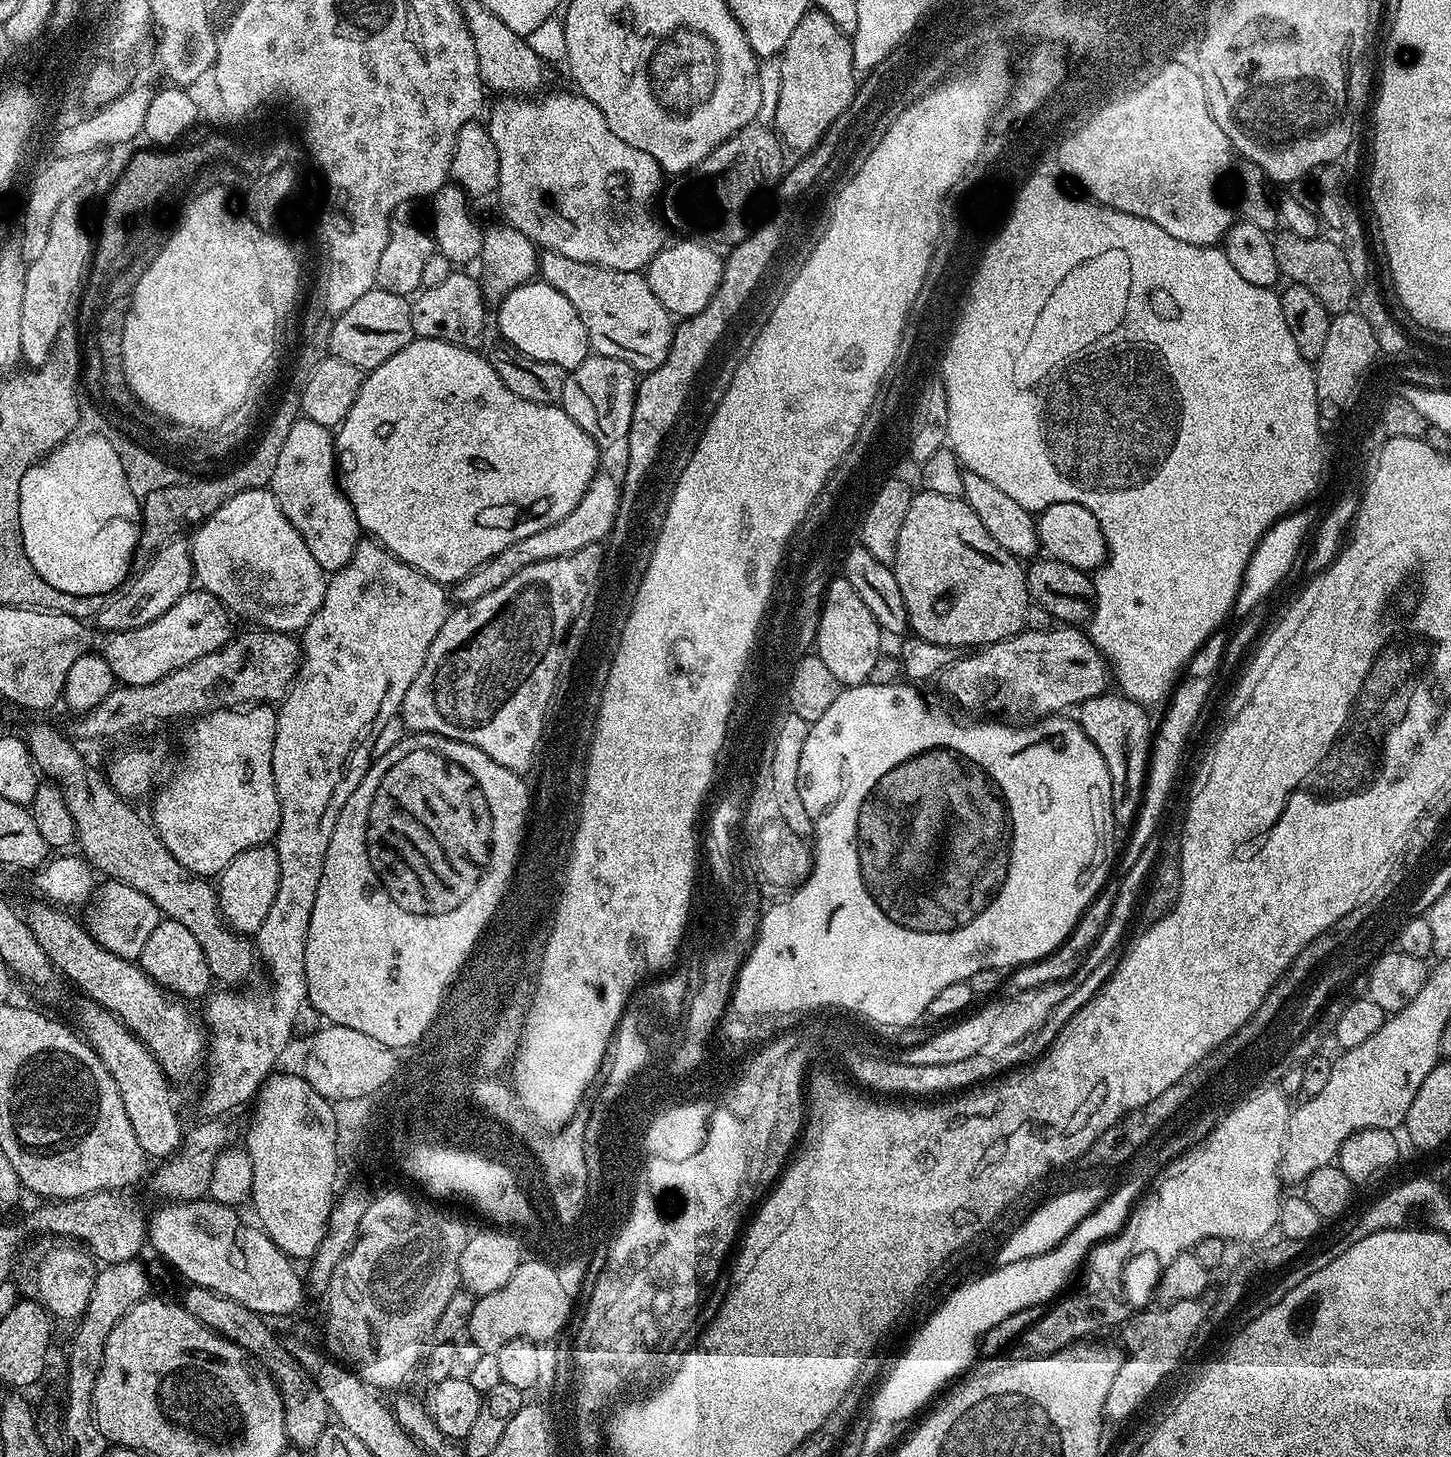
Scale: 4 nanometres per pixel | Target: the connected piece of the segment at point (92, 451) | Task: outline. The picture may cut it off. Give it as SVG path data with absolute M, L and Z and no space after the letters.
M83 434L69 437L50 453L52 500L22 501L20 529L36 539L25 541L24 552L54 590L107 597L129 579L132 555L140 548L142 506L130 496L118 452L101 436Z

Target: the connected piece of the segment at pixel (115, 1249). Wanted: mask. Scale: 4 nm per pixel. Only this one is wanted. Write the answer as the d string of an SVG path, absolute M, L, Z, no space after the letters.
M95 1192L92 1196L79 1196L73 1200L58 1200L55 1203L44 1202L40 1209L29 1218L28 1224L32 1228L37 1228L37 1233L51 1233L56 1238L67 1238L72 1242L79 1242L86 1246L87 1251L101 1265L128 1264L140 1252L140 1247L146 1244L146 1216L140 1213L132 1204L127 1204L123 1200L123 1195L116 1192Z

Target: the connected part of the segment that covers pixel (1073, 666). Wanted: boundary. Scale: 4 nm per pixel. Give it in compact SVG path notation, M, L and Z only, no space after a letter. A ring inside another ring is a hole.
M1059 626L1033 632L1025 630L961 655L939 673L938 681L945 694L953 696L957 706L968 712L989 704L992 708L1005 708L1012 716L1018 715L1021 708L1024 712L1037 712L1035 715L1043 718L1068 710L1064 708L1075 709L1083 700L1105 695L1110 688L1110 665L1104 653L1081 629L1080 632ZM988 680L996 687L989 700Z

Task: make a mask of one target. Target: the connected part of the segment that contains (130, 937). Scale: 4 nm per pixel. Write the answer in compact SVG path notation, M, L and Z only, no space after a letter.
M108 880L101 888L99 885L86 911L88 911L86 927L92 938L110 954L133 962L139 961L142 946L146 946L146 938L154 934L154 930L160 925L162 919L162 914L154 906L154 902L146 898L146 894L138 894L138 890L117 880Z

